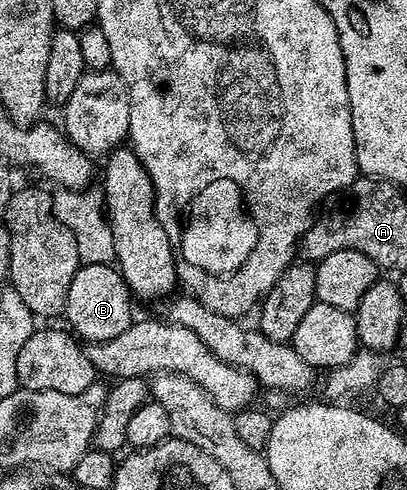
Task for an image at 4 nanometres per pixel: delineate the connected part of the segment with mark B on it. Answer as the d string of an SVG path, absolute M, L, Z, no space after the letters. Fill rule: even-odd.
M81 264L74 274L74 282L70 282L70 294L66 294L66 306L63 319L68 320L67 327L81 341L88 344L106 342L110 338L118 338L122 330L132 324L134 297L128 289L119 267L112 264Z

